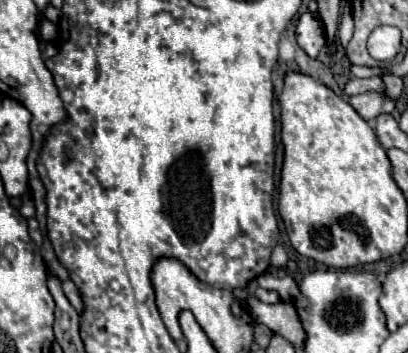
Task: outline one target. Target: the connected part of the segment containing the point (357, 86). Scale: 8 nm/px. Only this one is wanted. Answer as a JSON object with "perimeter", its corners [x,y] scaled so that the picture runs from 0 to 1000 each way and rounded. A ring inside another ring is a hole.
{"perimeter":[[[929,215],[919,221],[860,221],[850,238],[846,238],[846,266],[850,272],[870,272],[870,266],[890,266],[890,261],[904,261],[904,255],[924,255],[924,261],[939,261],[939,232]]]}

